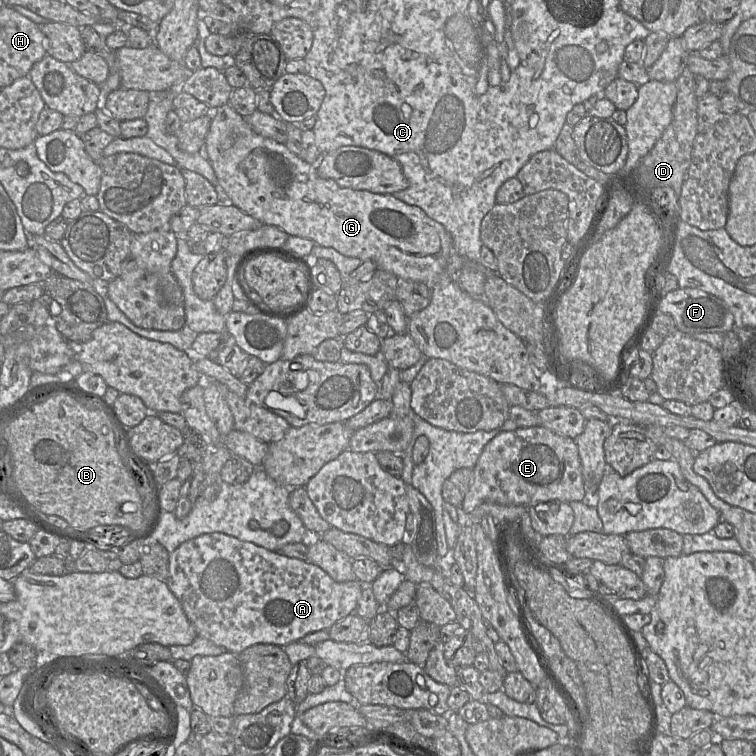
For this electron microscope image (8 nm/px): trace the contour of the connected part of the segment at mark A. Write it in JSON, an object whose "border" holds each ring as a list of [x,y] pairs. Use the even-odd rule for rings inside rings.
{"border":[[[208,533],[182,543],[169,558],[169,573],[165,581],[169,589],[179,600],[184,613],[194,627],[197,636],[206,638],[218,646],[224,647],[227,652],[239,655],[242,651],[256,644],[273,644],[286,646],[312,632],[328,630],[333,624],[355,613],[358,600],[363,591],[363,584],[357,579],[347,582],[336,582],[319,566],[296,558],[289,558],[278,551],[270,551],[252,542],[241,541],[234,536],[224,533]]]}

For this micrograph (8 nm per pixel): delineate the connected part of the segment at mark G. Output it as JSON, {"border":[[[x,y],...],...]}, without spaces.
{"border":[[[229,104],[215,109],[207,133],[204,154],[210,162],[219,186],[232,205],[263,224],[274,225],[289,236],[311,239],[316,245],[331,247],[339,253],[371,260],[377,269],[390,272],[402,280],[426,283],[432,287],[440,280],[450,278],[446,268],[450,256],[457,253],[451,235],[442,224],[431,219],[418,206],[409,205],[392,194],[376,194],[339,186],[333,179],[321,178],[312,165],[291,152],[283,143],[257,134],[246,118]]]}

